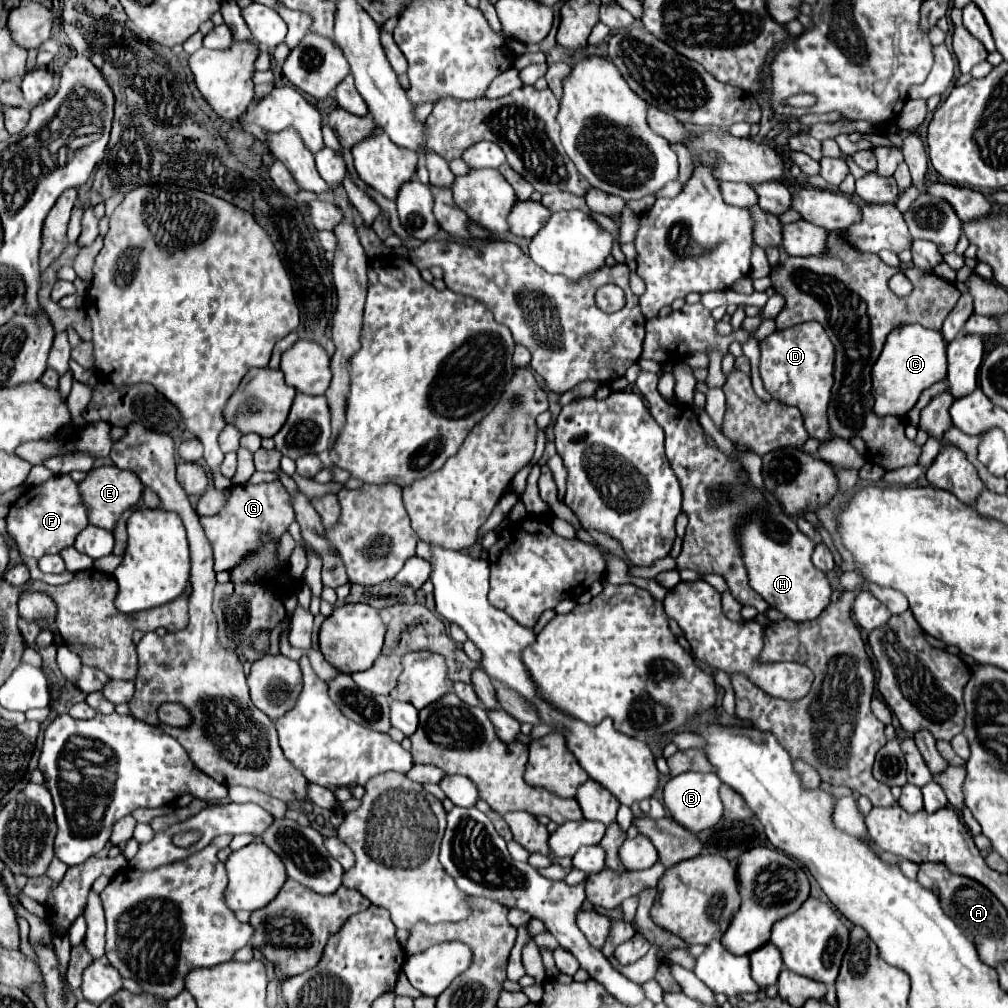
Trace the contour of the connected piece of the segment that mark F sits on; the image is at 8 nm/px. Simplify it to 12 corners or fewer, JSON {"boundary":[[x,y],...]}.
{"boundary":[[55,475],[11,505],[19,553],[41,559],[89,525],[77,483]]}

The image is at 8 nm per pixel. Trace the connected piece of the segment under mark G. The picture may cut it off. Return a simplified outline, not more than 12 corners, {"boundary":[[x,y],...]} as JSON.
{"boundary":[[279,481],[234,485],[217,515],[199,518],[215,571],[279,539],[295,521]]}

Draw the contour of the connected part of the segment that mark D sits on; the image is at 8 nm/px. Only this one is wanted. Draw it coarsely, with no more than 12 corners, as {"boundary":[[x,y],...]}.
{"boundary":[[819,323],[759,343],[761,379],[825,441],[833,343]]}

